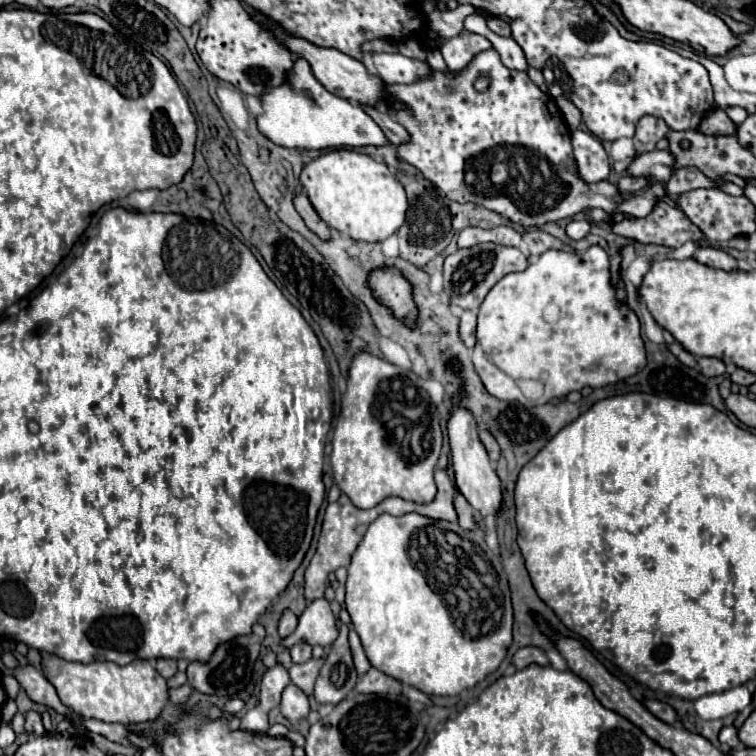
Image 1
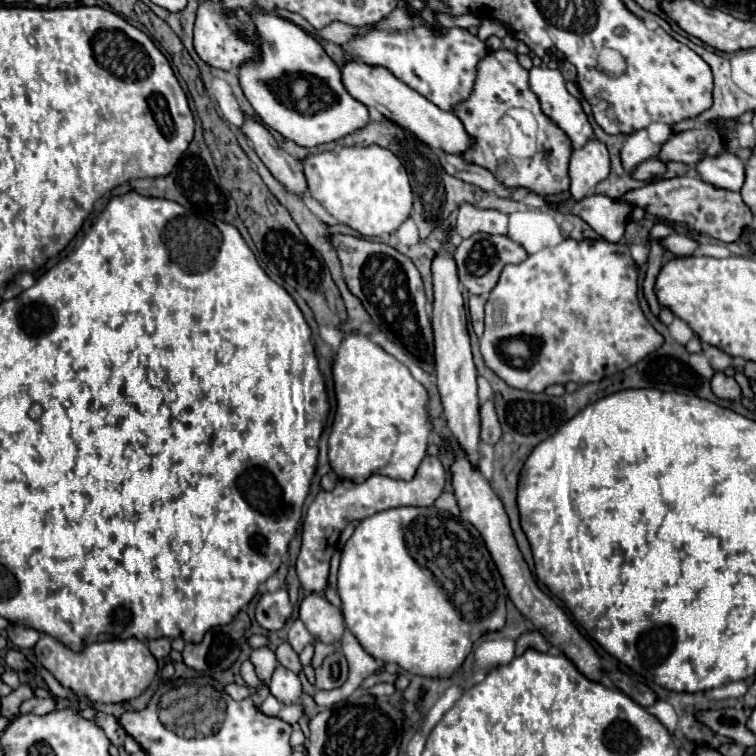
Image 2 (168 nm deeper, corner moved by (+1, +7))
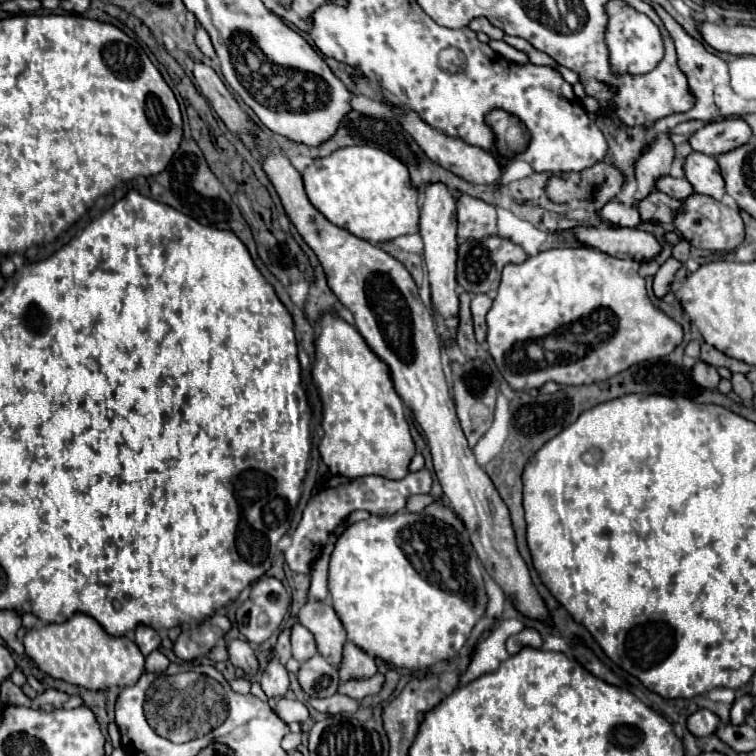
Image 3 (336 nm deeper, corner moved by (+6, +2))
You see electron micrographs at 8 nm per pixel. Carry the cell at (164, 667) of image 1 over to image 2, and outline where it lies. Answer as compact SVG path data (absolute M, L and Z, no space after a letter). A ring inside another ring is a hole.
M168 638L150 640L150 642L148 642L148 648L150 648L150 652L152 652L152 656L154 656L156 660L164 660L164 658L168 656L168 652L170 652L170 640L168 640Z

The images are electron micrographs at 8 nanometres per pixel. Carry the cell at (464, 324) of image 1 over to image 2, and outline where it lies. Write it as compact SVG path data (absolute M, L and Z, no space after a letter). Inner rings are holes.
M470 296L468 310L470 310L470 320L476 336L482 336L484 332L484 304L486 304L484 296Z

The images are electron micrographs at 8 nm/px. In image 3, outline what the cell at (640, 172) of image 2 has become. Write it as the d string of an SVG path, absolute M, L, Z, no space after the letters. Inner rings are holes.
M671 175L659 177L657 189L663 191L663 193L667 193L667 195L673 197L673 199L685 199L685 197L689 197L689 195L693 193L691 183L689 183L685 177L677 179L677 177L671 177Z

